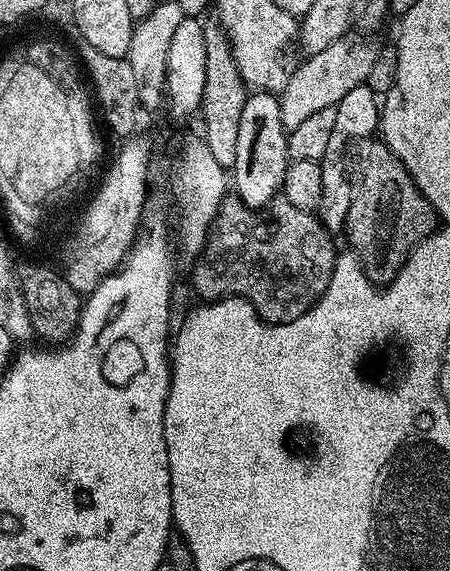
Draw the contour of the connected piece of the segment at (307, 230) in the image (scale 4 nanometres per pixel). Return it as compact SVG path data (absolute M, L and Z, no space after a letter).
M277 195L271 203L262 210L251 208L238 198L224 199L211 223L211 231L202 241L203 253L191 272L191 284L203 302L223 300L227 296L240 296L248 300L260 320L268 324L284 324L293 322L307 313L314 304L325 294L335 269L337 247L333 241L332 233L319 221L315 212L297 210L293 202L284 196Z

